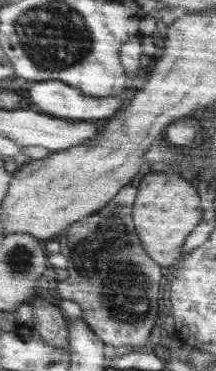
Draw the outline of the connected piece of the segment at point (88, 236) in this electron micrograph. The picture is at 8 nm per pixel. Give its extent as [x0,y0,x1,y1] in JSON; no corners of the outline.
[54,186,164,350]

